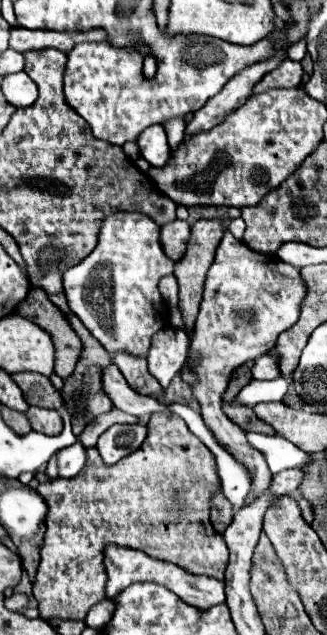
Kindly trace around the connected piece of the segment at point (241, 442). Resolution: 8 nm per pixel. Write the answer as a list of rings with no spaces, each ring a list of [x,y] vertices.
[[[228,230],[224,232],[216,250],[216,258],[206,276],[204,298],[192,334],[192,350],[202,354],[198,364],[192,368],[192,372],[198,372],[194,396],[202,408],[206,426],[216,434],[218,442],[232,456],[238,456],[238,460],[242,460],[250,472],[254,472],[254,496],[260,496],[270,486],[272,474],[264,456],[248,444],[246,432],[242,432],[242,428],[224,416],[222,394],[228,386],[230,374],[238,366],[268,354],[274,348],[274,338],[296,324],[302,296],[306,296],[306,286],[302,284],[298,268],[278,258],[262,256],[260,252],[250,250],[244,242],[236,240]]]

